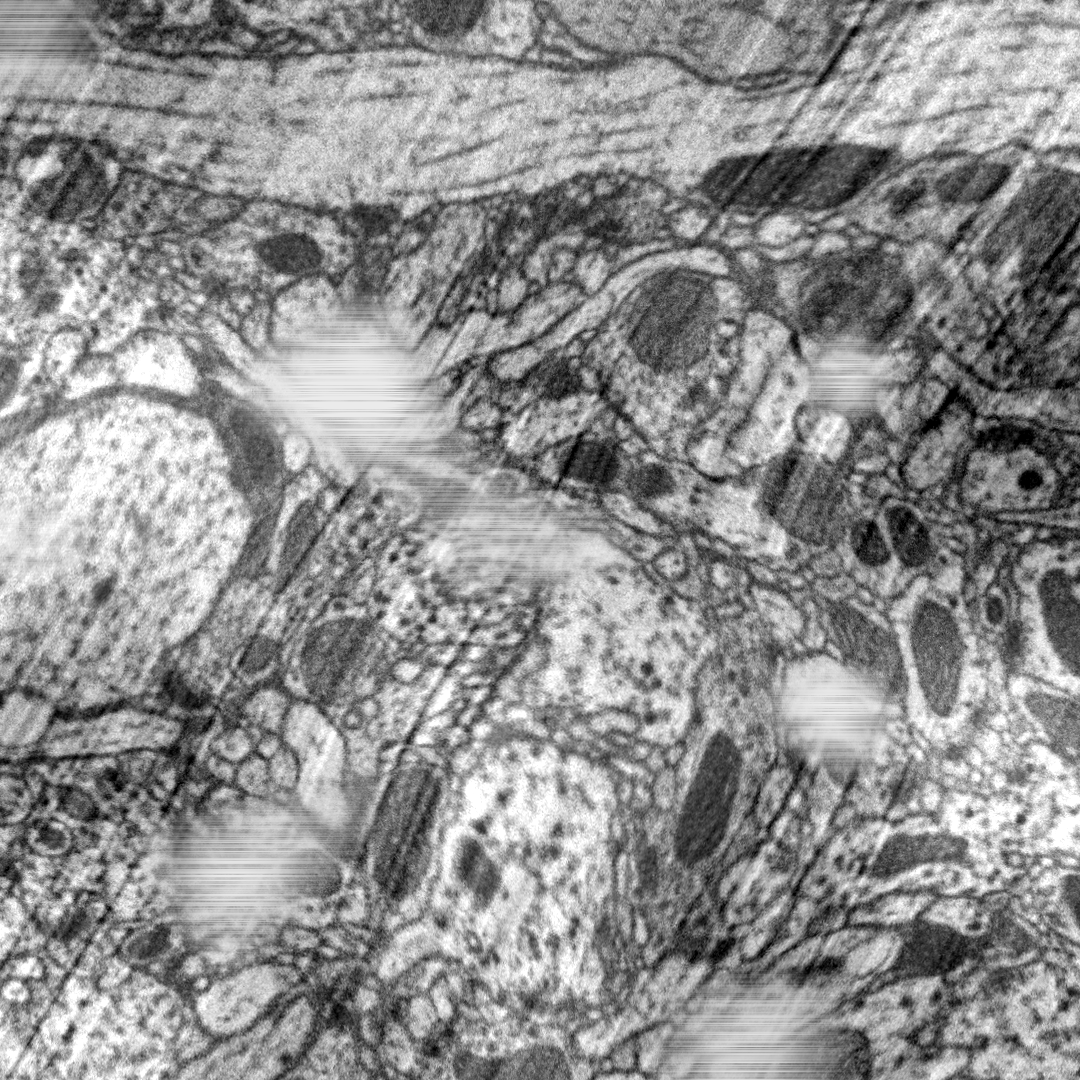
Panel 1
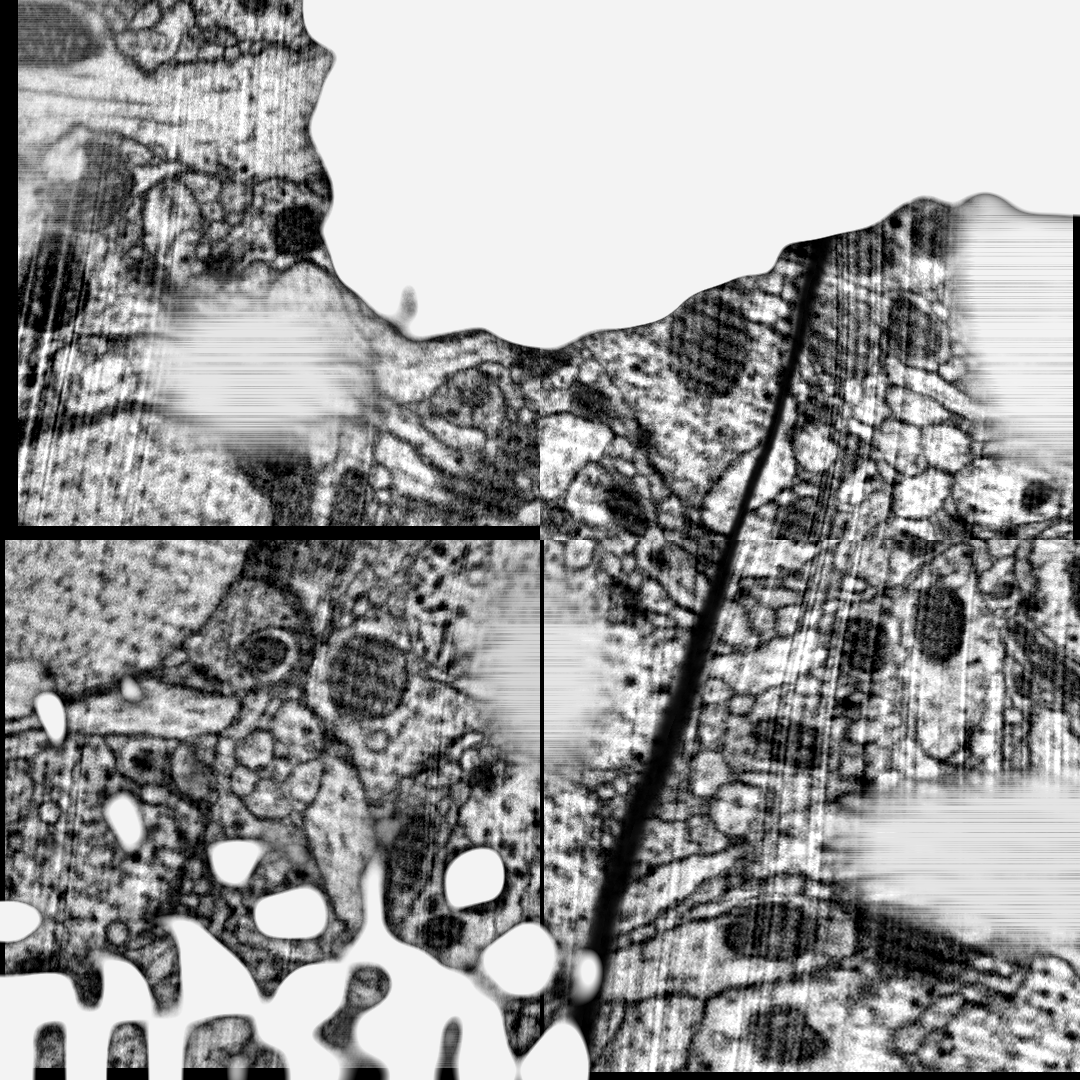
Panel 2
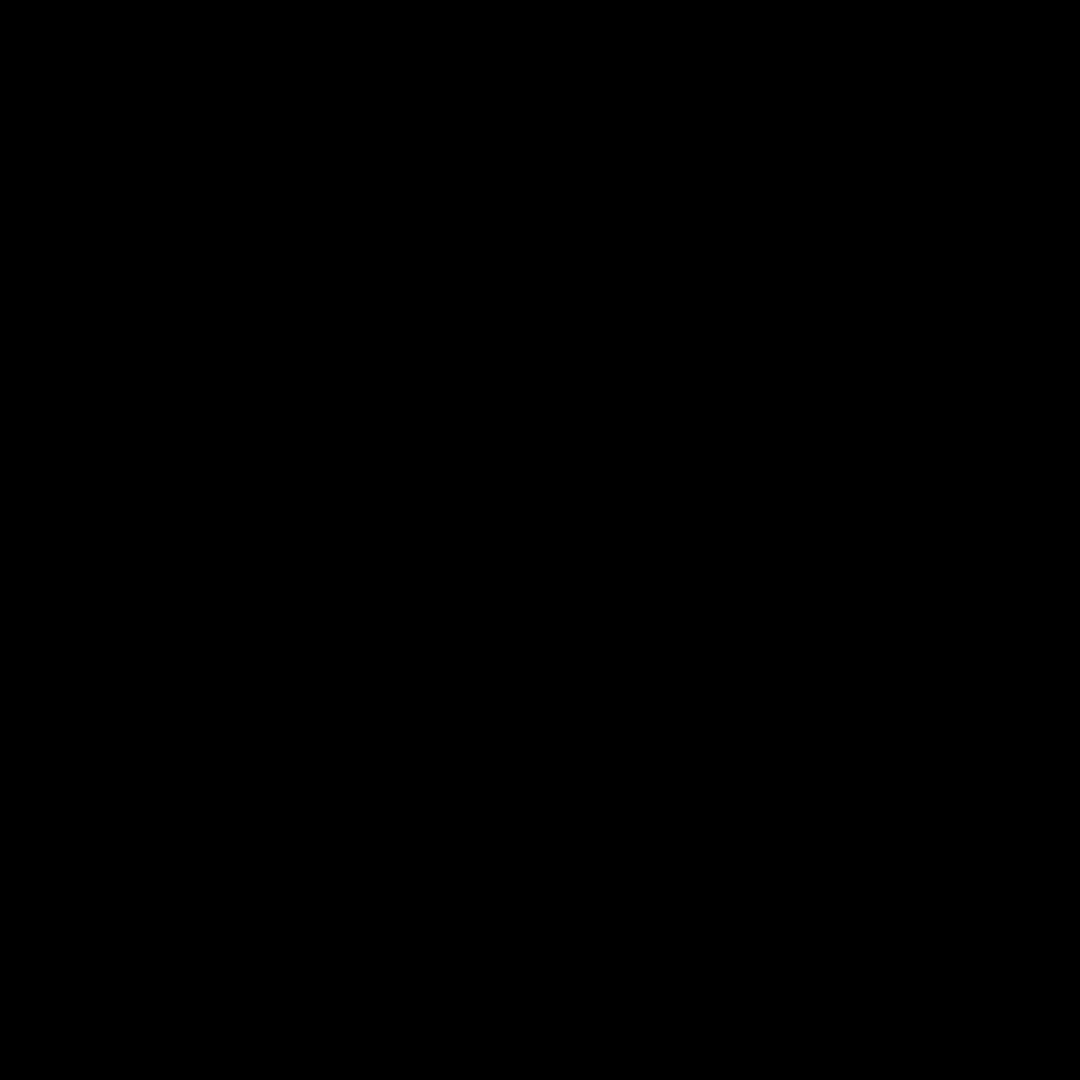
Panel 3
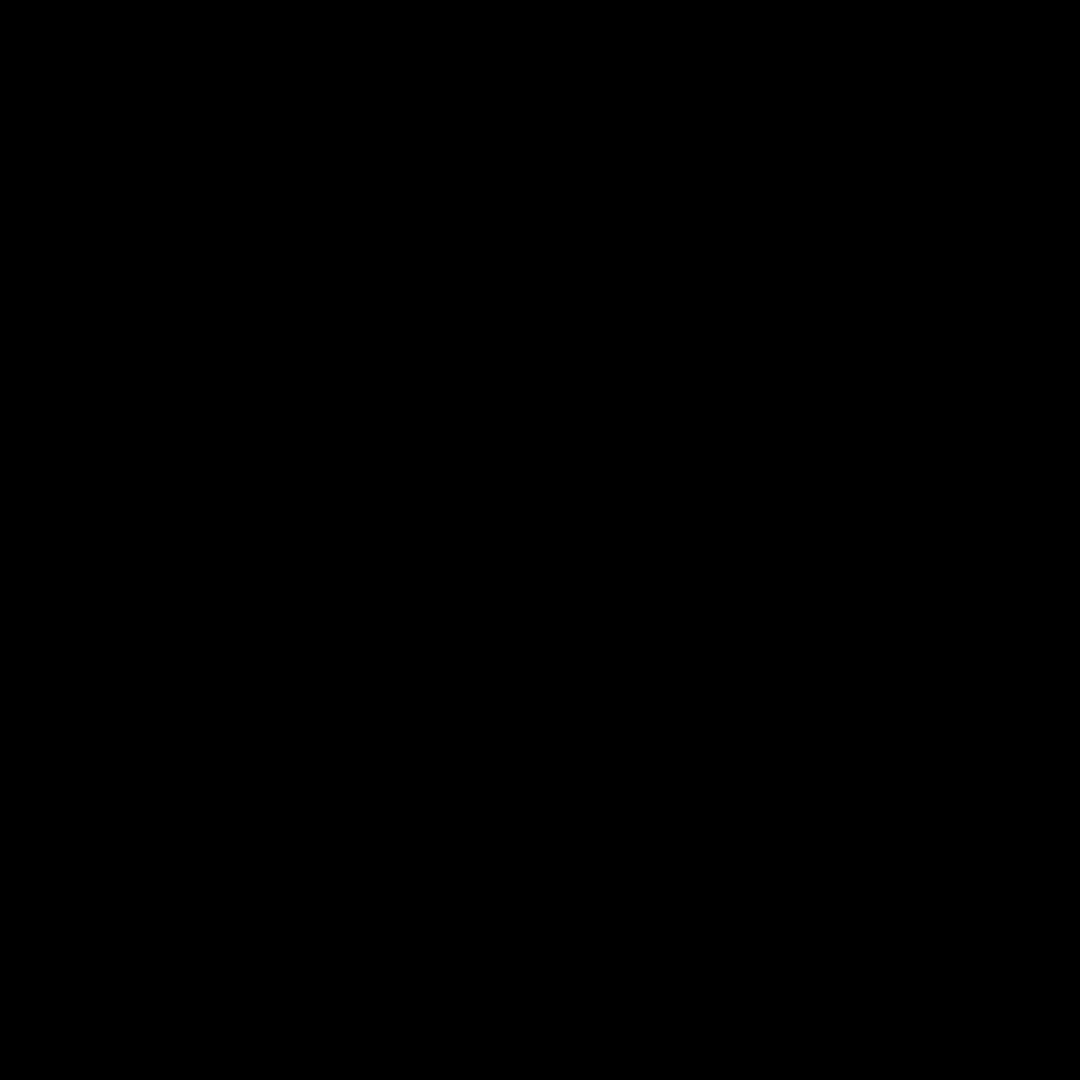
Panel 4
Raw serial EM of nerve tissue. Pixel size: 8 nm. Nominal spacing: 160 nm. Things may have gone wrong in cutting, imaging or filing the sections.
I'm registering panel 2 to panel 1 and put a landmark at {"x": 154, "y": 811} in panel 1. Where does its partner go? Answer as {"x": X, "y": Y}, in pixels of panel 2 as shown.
{"x": 152, "y": 812}

